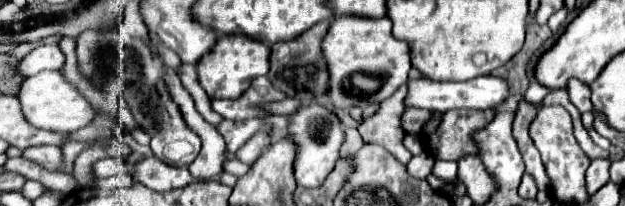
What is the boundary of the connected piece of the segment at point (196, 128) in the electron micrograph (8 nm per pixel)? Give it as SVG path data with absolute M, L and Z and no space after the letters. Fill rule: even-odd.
M166 67L165 72L163 80L168 86L173 101L179 106L188 127L201 138L202 142L202 151L190 165L190 173L200 179L222 173L222 163L226 161L226 157L224 157L226 143L224 143L222 135L218 133L218 129L214 125L206 123L198 113L192 97L182 86L175 71Z

